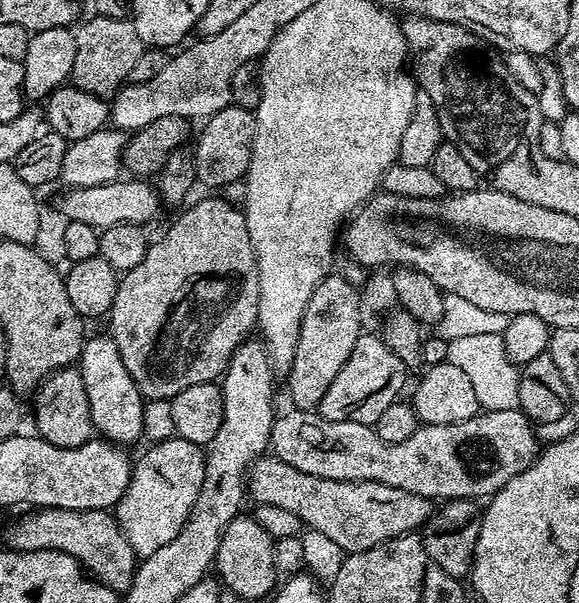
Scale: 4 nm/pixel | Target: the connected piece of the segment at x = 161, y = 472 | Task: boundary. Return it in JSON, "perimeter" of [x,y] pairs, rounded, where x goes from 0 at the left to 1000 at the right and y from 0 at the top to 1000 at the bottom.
{"perimeter":[[[309,725],[283,728],[276,735],[263,735],[257,748],[228,771],[228,789],[218,818],[200,833],[197,852],[218,897],[231,910],[238,924],[250,924],[301,897],[307,884],[321,871],[321,857],[328,857],[328,844],[335,844],[335,831],[342,831],[342,818],[349,811],[352,789],[354,750],[347,736],[330,735]]]}

